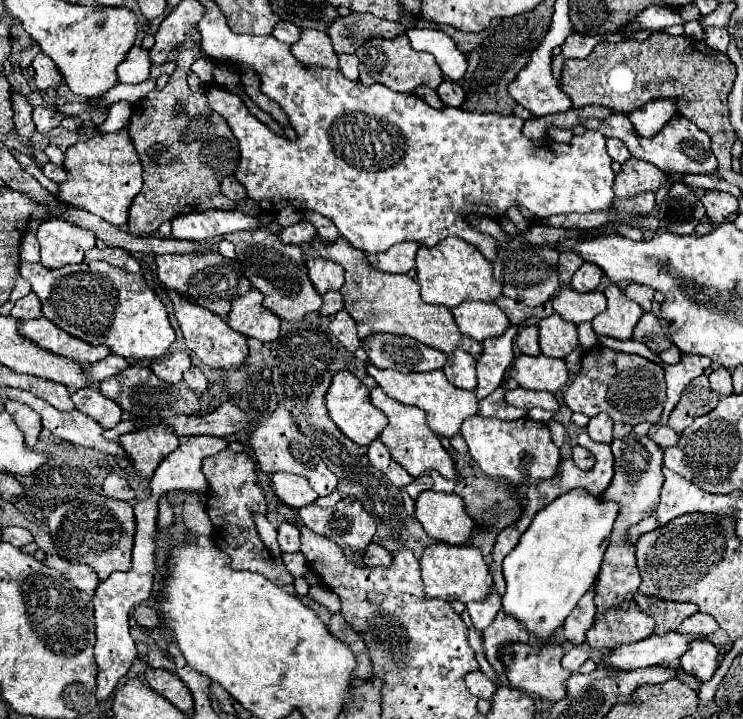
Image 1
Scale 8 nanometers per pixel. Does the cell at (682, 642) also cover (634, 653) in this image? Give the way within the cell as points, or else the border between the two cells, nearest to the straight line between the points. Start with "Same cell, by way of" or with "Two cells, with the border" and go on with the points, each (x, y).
Same cell, by way of (638, 656)

